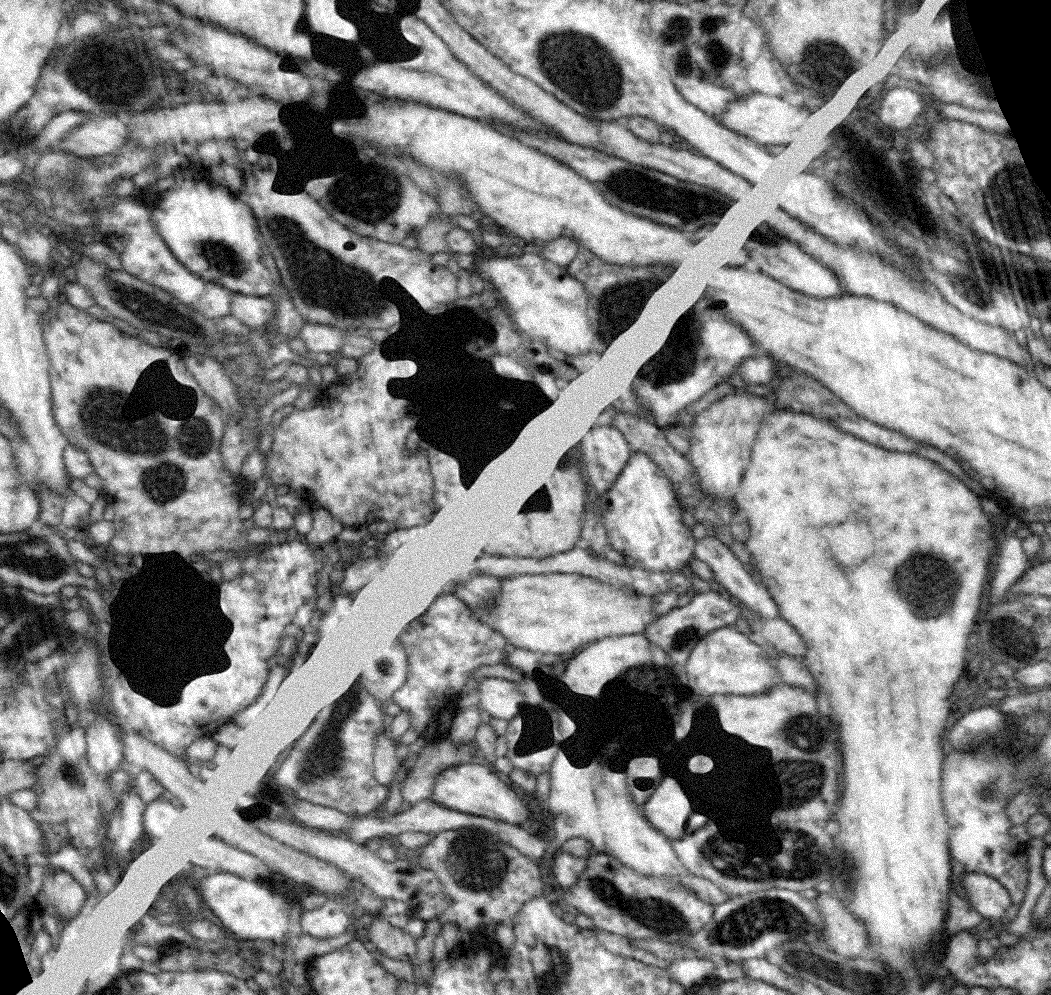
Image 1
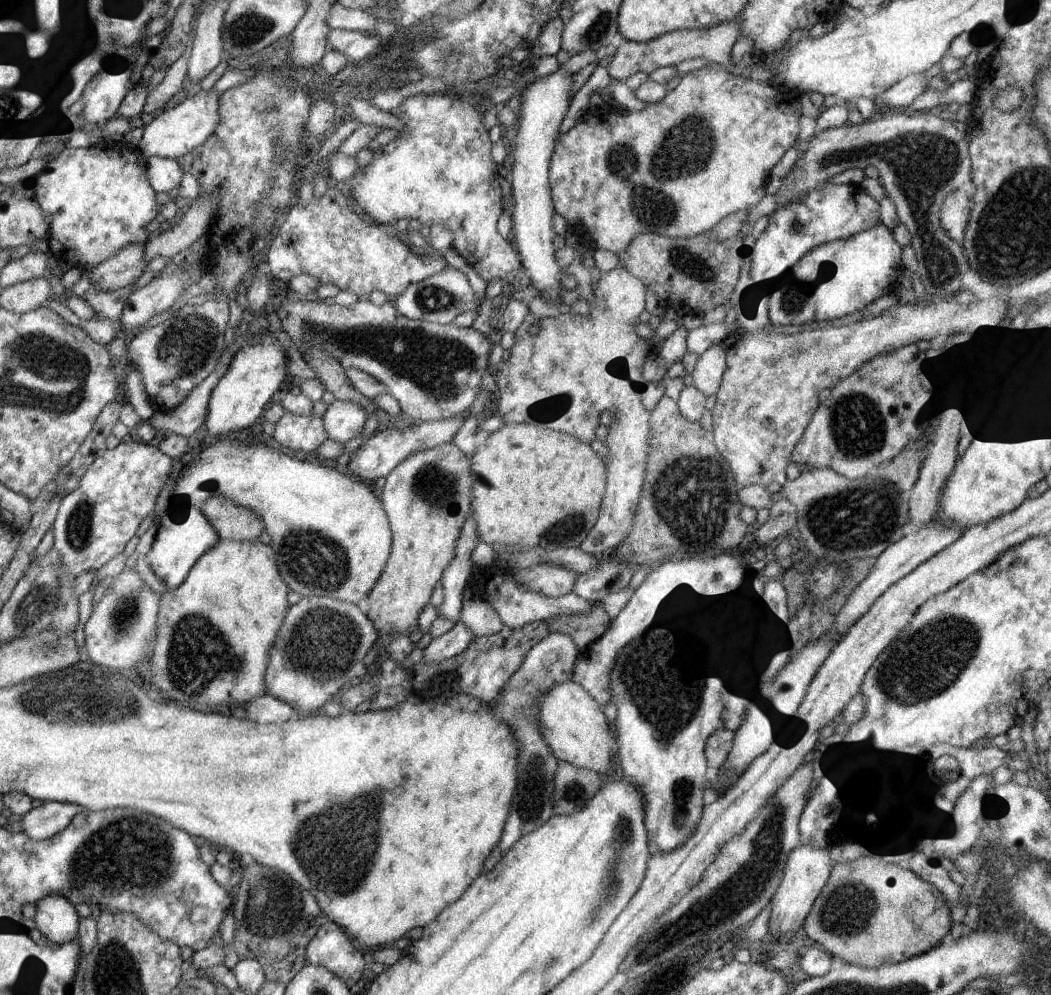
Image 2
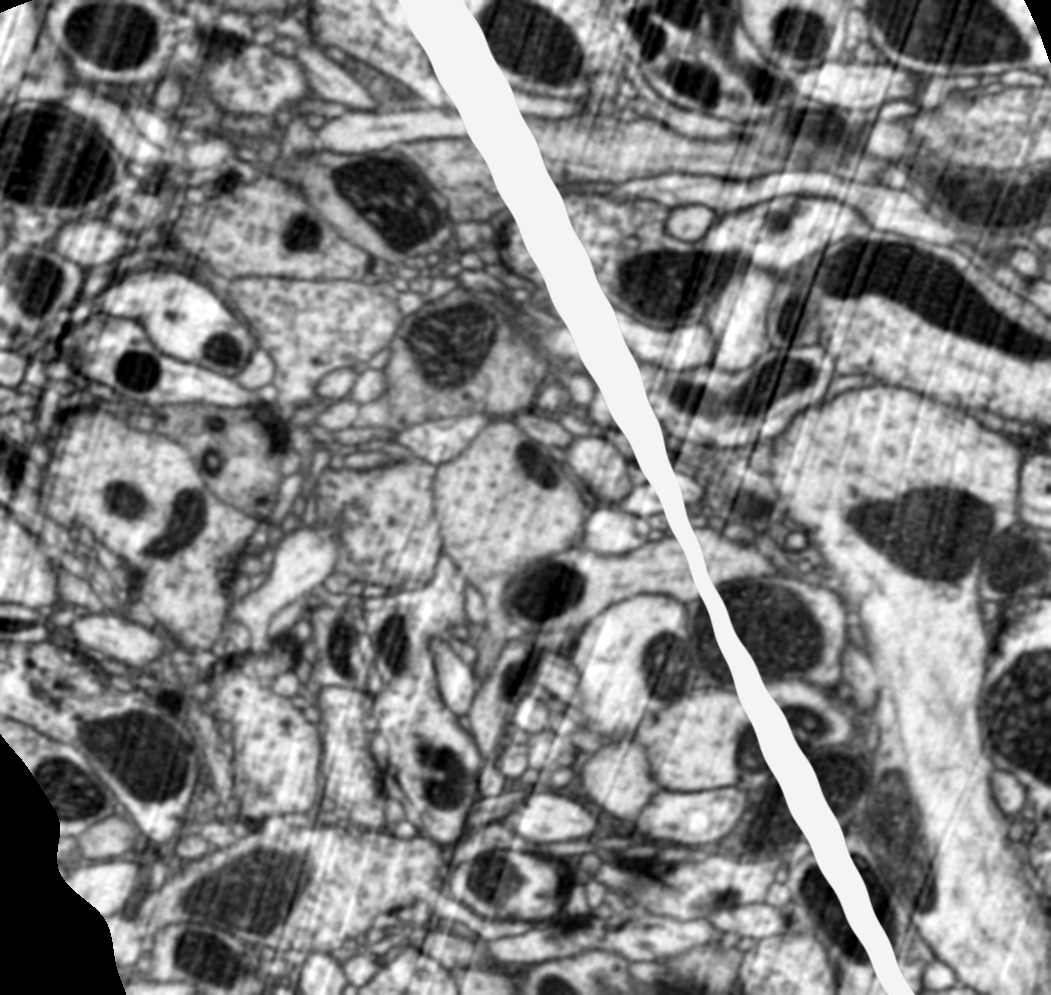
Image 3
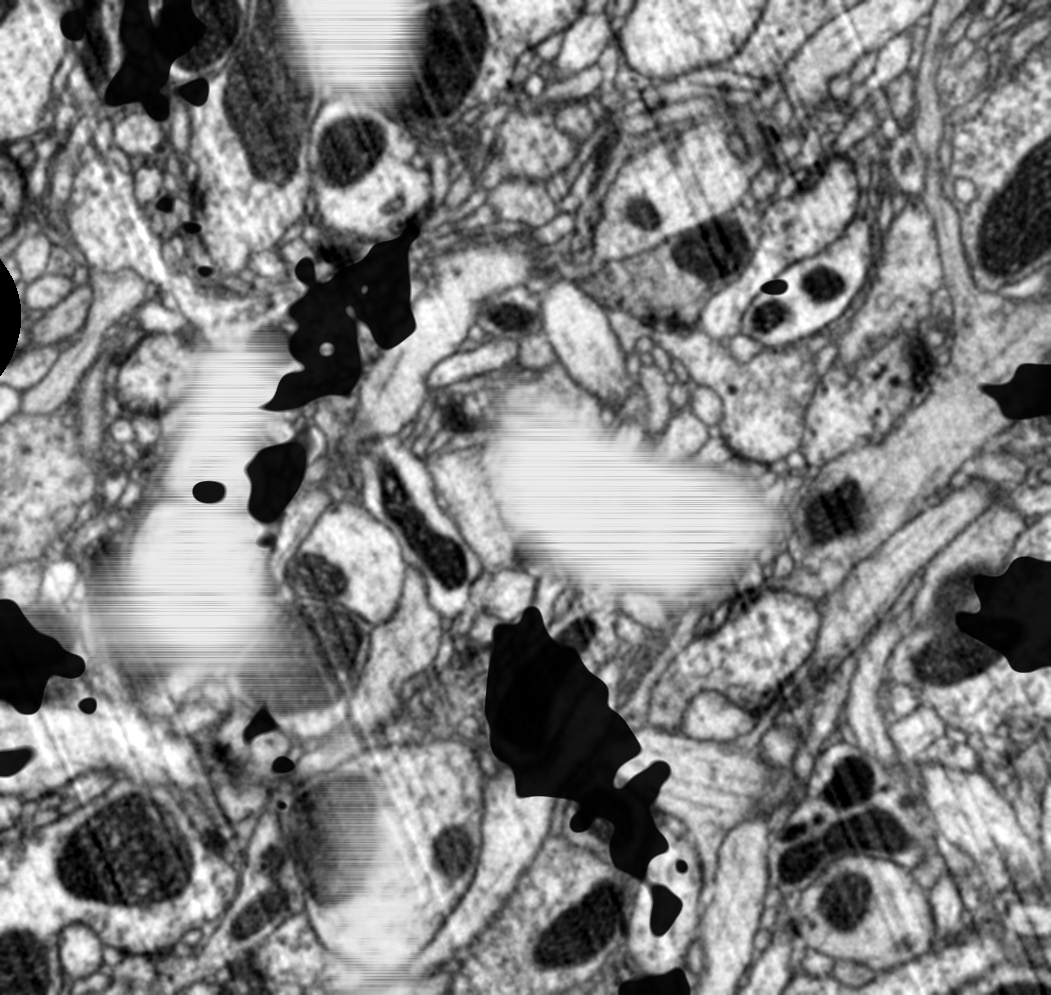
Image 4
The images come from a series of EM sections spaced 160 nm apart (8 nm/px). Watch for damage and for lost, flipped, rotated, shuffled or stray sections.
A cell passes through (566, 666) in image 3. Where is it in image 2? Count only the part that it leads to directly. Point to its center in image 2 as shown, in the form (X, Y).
(377, 458)

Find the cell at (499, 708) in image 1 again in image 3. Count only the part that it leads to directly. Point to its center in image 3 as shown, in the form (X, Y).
(532, 715)

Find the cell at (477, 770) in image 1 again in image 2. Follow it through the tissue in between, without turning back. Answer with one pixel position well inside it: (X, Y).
(256, 372)

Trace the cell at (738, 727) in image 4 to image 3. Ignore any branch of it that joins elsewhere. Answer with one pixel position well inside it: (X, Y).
(688, 223)

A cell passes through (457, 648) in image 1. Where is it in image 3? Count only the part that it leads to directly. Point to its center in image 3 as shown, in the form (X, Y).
(434, 761)

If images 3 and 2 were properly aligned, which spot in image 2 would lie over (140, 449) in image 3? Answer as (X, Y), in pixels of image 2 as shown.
(721, 193)

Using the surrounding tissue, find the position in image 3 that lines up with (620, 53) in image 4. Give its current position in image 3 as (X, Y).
(61, 592)

